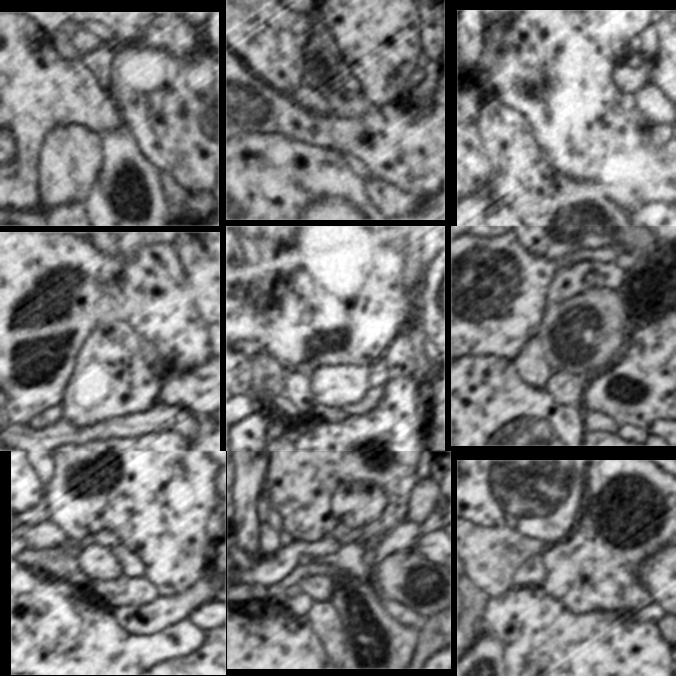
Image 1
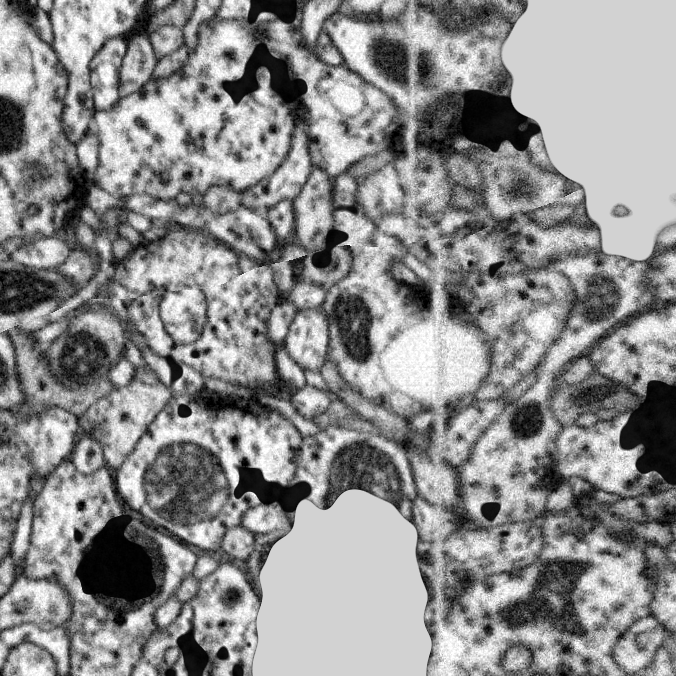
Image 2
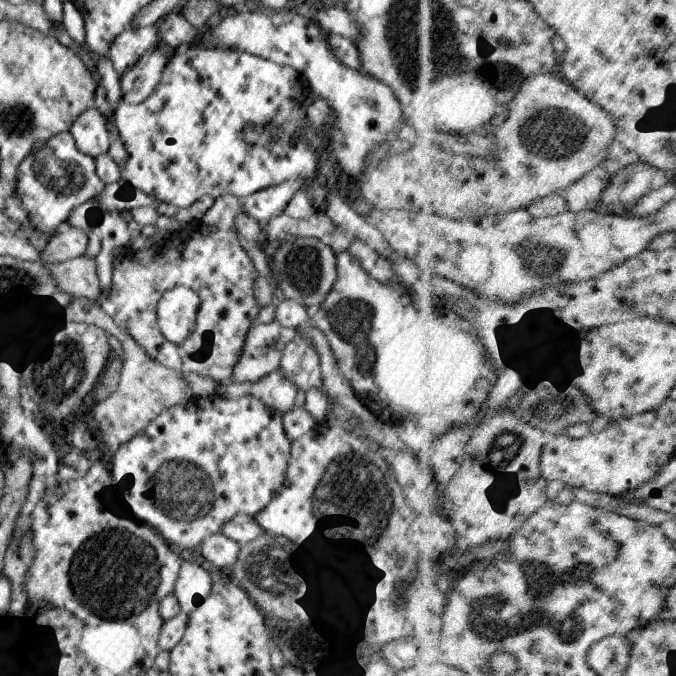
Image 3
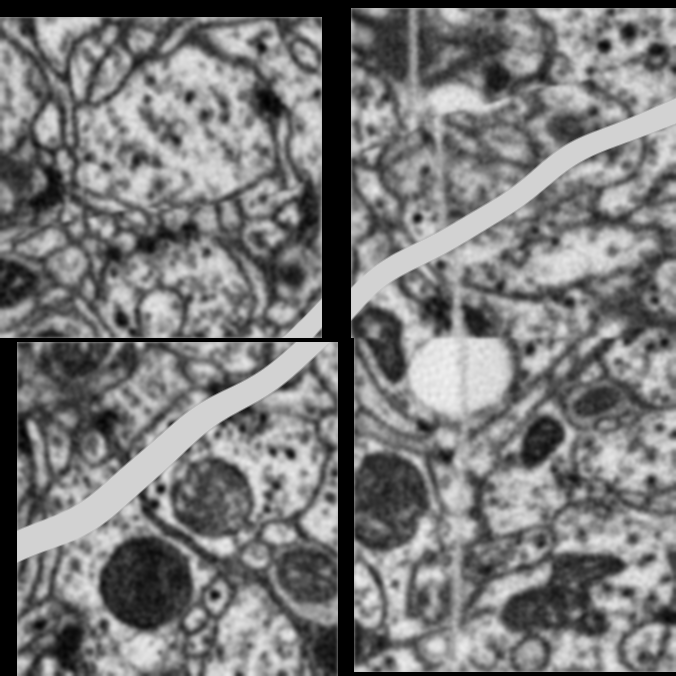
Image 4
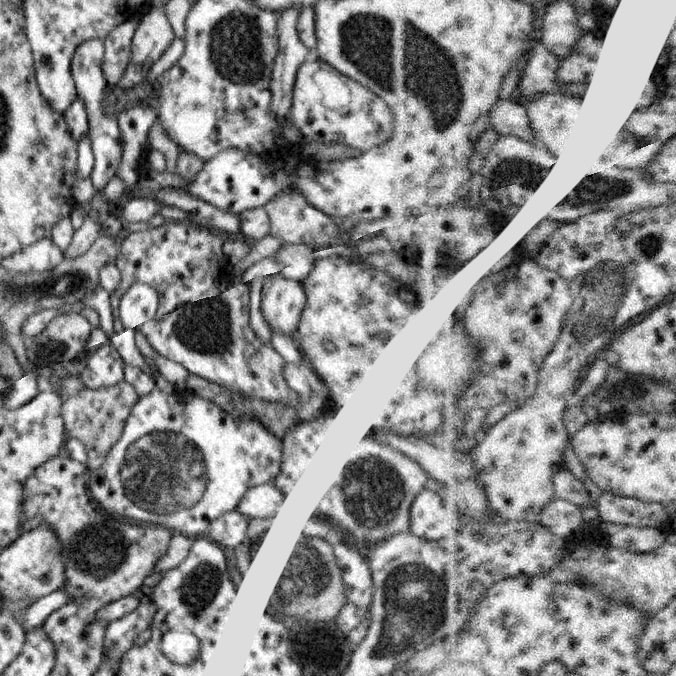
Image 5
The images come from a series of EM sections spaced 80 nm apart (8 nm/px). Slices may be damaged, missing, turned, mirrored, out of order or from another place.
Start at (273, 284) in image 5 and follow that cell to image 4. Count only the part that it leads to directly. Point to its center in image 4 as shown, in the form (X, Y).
(333, 362)

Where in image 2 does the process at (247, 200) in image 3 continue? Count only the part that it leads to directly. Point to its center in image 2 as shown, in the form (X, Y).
(290, 179)

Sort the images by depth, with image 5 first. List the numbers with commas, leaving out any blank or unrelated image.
5, 1, 2, 4, 3

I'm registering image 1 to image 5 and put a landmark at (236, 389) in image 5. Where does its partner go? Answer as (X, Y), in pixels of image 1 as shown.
(422, 418)

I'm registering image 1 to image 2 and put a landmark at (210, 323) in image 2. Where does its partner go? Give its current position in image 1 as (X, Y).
(364, 471)

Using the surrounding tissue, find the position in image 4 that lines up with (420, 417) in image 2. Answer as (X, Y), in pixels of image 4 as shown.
(445, 428)

